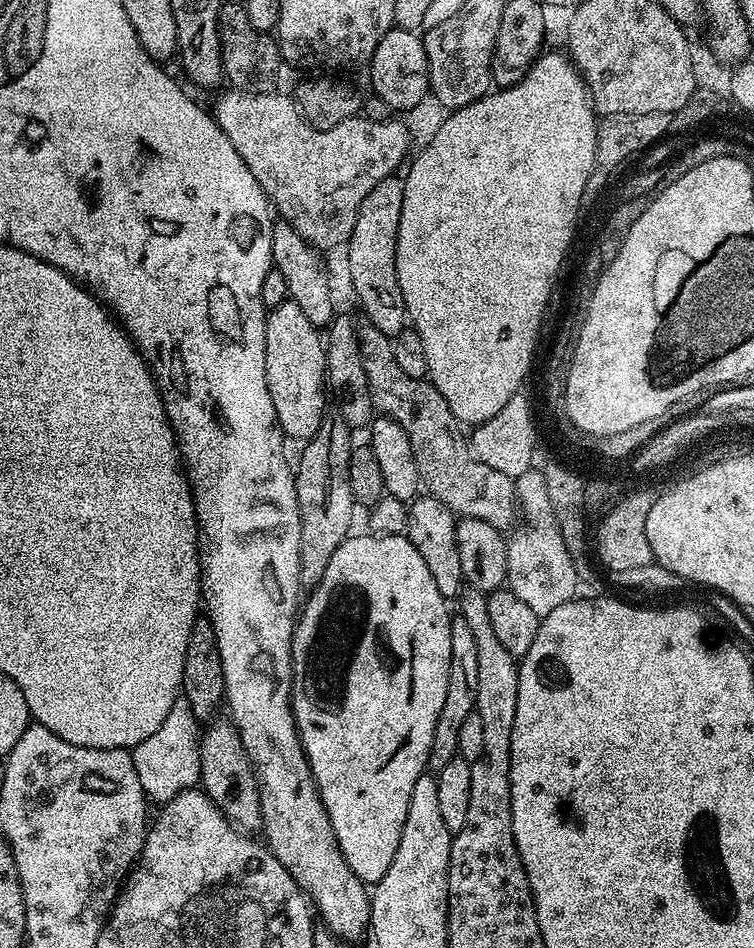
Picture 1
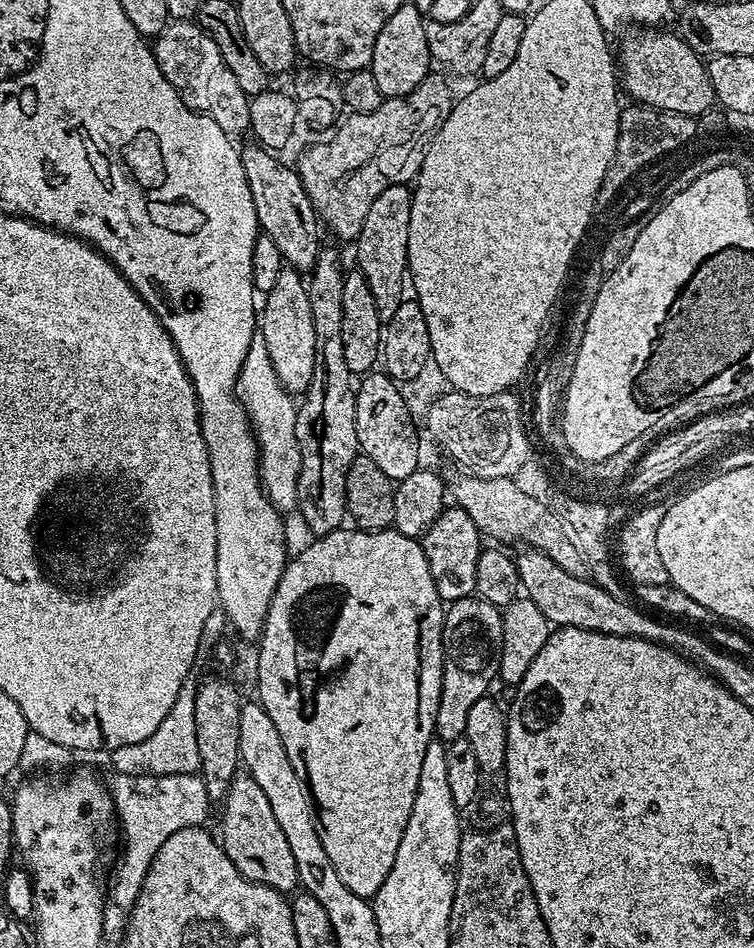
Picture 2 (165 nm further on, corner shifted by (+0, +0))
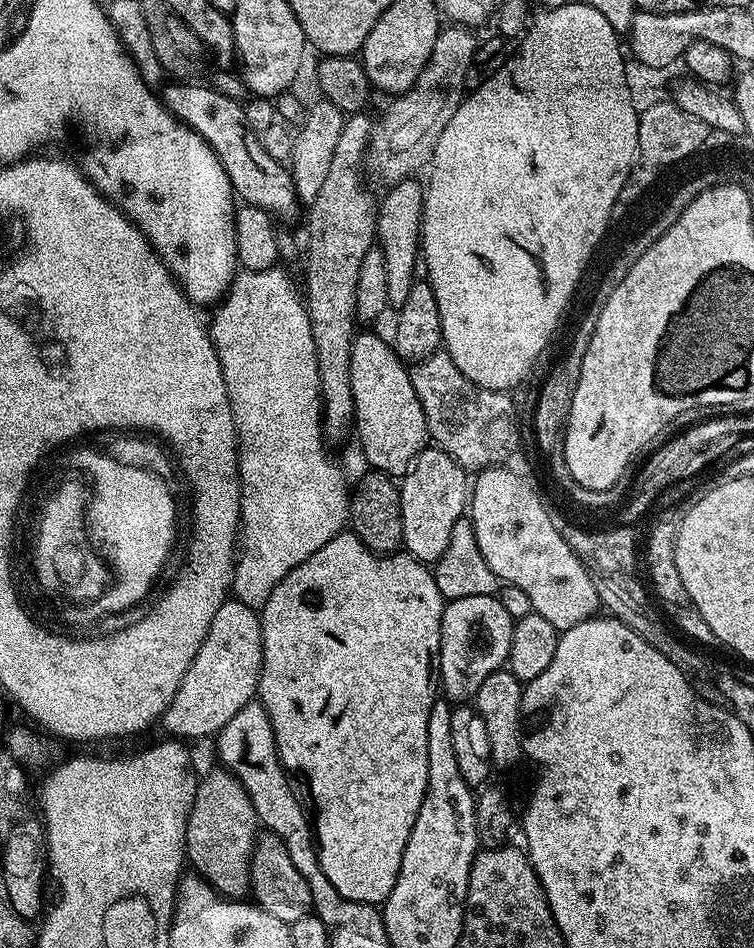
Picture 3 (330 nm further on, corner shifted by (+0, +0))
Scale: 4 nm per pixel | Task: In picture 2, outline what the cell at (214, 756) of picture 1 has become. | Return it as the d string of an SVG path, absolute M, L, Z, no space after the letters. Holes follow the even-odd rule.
M245 772L237 773L222 801L222 822L220 824L221 848L234 862L235 868L250 881L268 885L285 894L297 889L297 866L294 854L287 845L286 834L278 825L278 818L267 801L266 794L258 787L258 782Z

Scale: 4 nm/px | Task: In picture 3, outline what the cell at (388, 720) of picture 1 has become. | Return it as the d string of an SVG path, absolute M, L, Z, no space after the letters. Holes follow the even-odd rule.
M345 530L330 538L330 542L322 546L322 550L310 554L306 562L294 566L294 570L290 570L290 574L286 574L286 578L278 582L278 586L259 613L263 660L258 699L272 723L276 749L280 755L280 767L295 781L299 795L306 801L318 862L326 878L330 878L330 886L334 886L334 890L338 890L338 894L342 894L342 898L347 900L373 906L383 905L388 899L390 890L394 890L394 882L400 873L402 854L406 850L410 830L414 830L422 798L426 794L428 781L426 726L430 722L430 710L438 698L440 623L445 603L444 595L438 590L438 582L429 565L407 554L372 552L353 531Z

